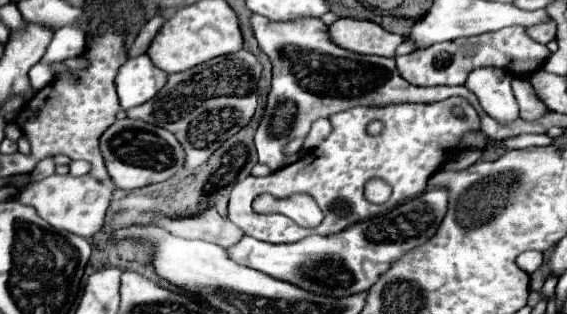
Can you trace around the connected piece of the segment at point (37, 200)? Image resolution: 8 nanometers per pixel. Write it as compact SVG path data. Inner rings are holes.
M53 174L53 176L47 176L39 182L27 184L27 188L23 188L19 192L17 202L33 206L38 215L51 224L55 230L65 230L89 238L103 228L111 198L113 198L111 182L99 182L97 178L93 178L89 174L87 176ZM93 192L97 192L97 196L93 196ZM85 196L89 196L89 198L85 198Z

